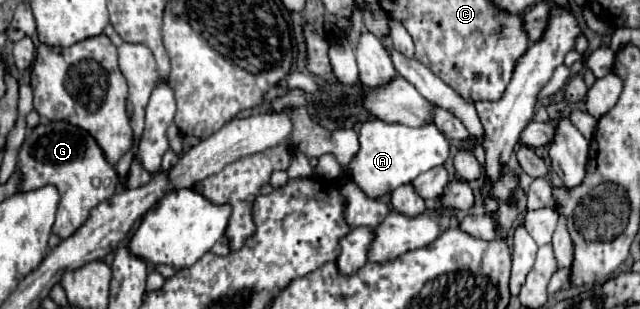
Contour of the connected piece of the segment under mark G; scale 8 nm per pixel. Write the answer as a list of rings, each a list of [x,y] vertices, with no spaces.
[[[67,121],[57,123],[39,123],[29,129],[21,149],[19,149],[19,165],[17,171],[21,175],[19,191],[35,191],[45,185],[55,185],[59,189],[61,201],[57,207],[57,217],[53,225],[53,233],[61,239],[71,237],[87,219],[93,207],[101,201],[109,199],[117,191],[117,173],[105,161],[103,151],[95,143],[95,139]]]

